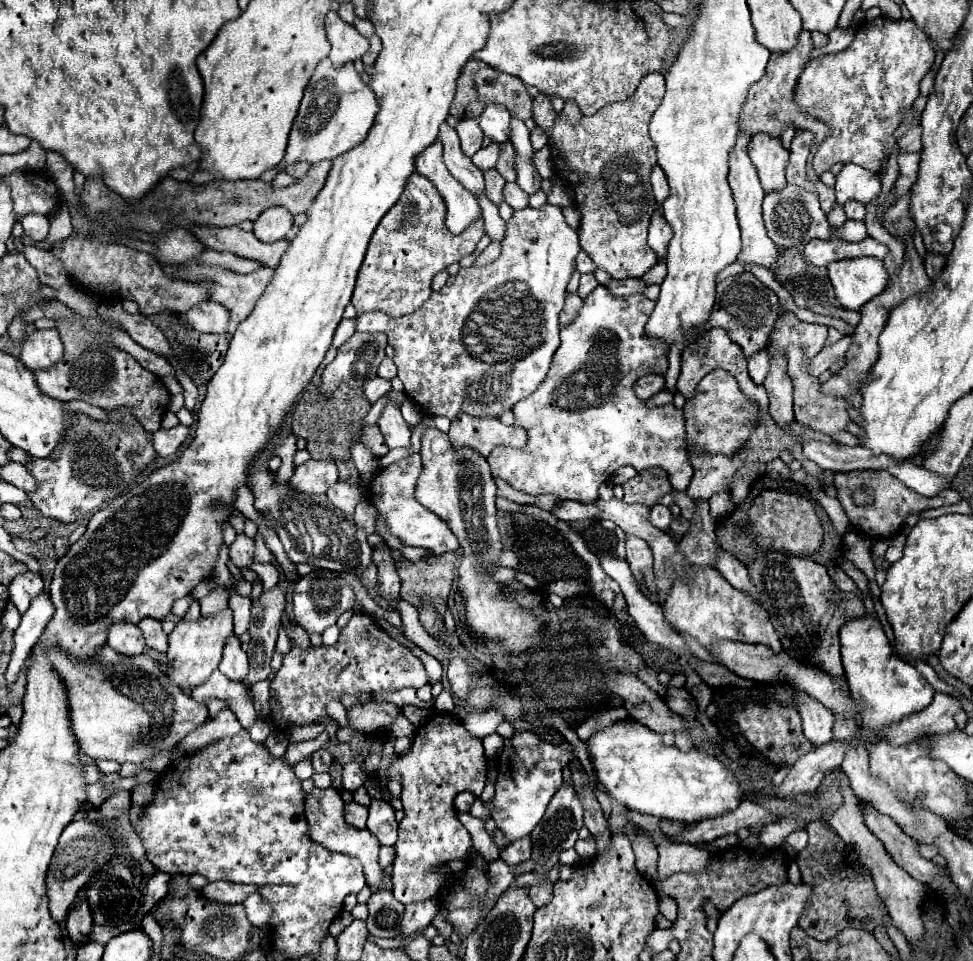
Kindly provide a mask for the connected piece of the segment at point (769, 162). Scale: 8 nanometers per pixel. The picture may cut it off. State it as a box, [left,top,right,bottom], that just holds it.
[748,134,788,192]

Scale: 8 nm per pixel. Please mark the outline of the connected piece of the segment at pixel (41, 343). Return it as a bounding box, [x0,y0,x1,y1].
[20,330,64,370]

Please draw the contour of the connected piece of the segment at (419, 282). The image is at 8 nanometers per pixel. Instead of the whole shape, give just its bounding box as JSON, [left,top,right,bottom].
[352,172,484,316]

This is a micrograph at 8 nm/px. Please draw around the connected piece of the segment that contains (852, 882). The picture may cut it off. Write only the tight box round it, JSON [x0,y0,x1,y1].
[796,822,888,942]

